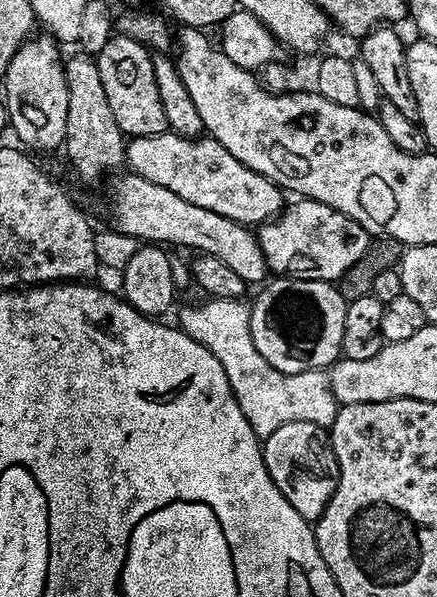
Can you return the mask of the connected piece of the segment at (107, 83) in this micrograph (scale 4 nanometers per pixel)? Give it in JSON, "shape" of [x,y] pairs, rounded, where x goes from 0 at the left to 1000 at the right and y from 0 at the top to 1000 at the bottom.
{"shape":[[[263,57],[220,94],[220,104],[256,196],[265,196],[265,209],[275,209],[281,228],[362,226],[382,218],[375,176],[366,176],[366,156],[357,156],[352,101],[341,84],[293,62]]]}

